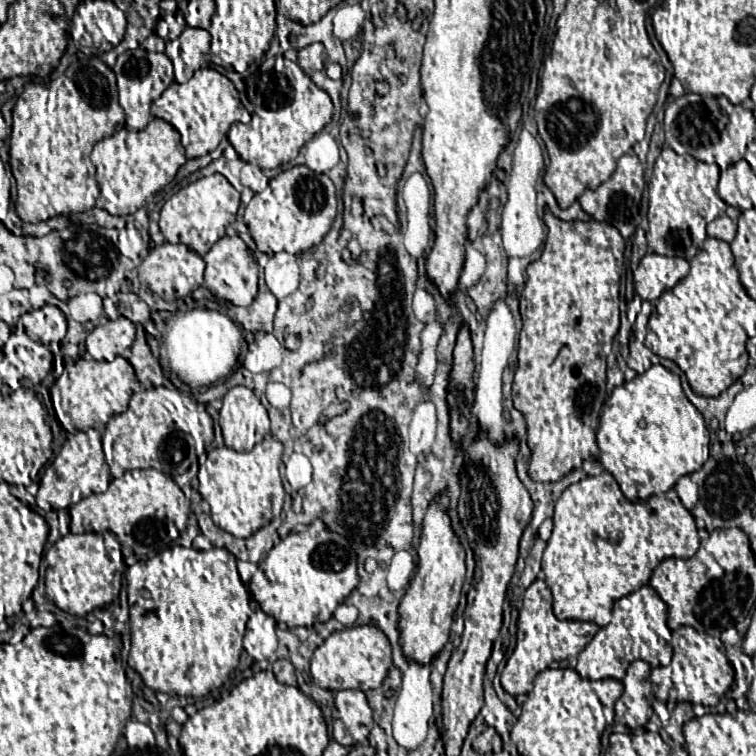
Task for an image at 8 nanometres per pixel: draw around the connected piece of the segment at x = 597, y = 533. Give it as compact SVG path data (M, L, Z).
M607 471L595 477L587 477L575 485L569 485L555 503L553 523L555 527L543 553L543 573L545 583L553 593L553 613L557 619L591 621L597 623L599 627L605 627L611 621L613 601L647 585L649 575L663 559L667 557L689 559L699 549L695 519L683 507L675 489L661 495L653 495L645 503L629 501L621 493L619 483Z

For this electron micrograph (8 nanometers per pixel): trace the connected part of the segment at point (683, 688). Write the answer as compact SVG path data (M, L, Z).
M682 626L673 631L671 647L673 650L671 665L668 668L657 667L651 671L654 697L664 702L672 700L716 706L735 679L735 671L726 657L720 638L698 632L693 627Z

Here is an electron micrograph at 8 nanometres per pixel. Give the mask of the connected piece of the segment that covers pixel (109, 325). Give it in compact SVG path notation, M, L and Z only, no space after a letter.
M119 317L115 321L107 321L105 325L97 325L87 335L87 353L95 361L113 361L117 355L123 355L135 339L135 325Z

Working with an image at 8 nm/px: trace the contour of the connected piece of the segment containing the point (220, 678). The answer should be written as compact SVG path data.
M173 545L145 561L141 575L139 565L131 567L125 575L131 611L131 653L127 663L133 663L133 669L141 675L145 685L153 691L163 691L167 695L177 693L183 697L203 697L221 687L229 673L239 665L239 655L243 651L241 639L251 613L249 591L239 579L235 557L225 547L197 551Z

